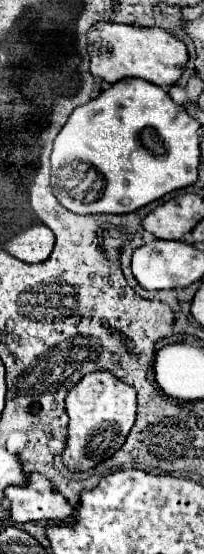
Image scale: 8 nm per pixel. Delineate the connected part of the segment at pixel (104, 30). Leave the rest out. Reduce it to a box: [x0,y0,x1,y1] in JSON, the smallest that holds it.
[88,22,188,88]

